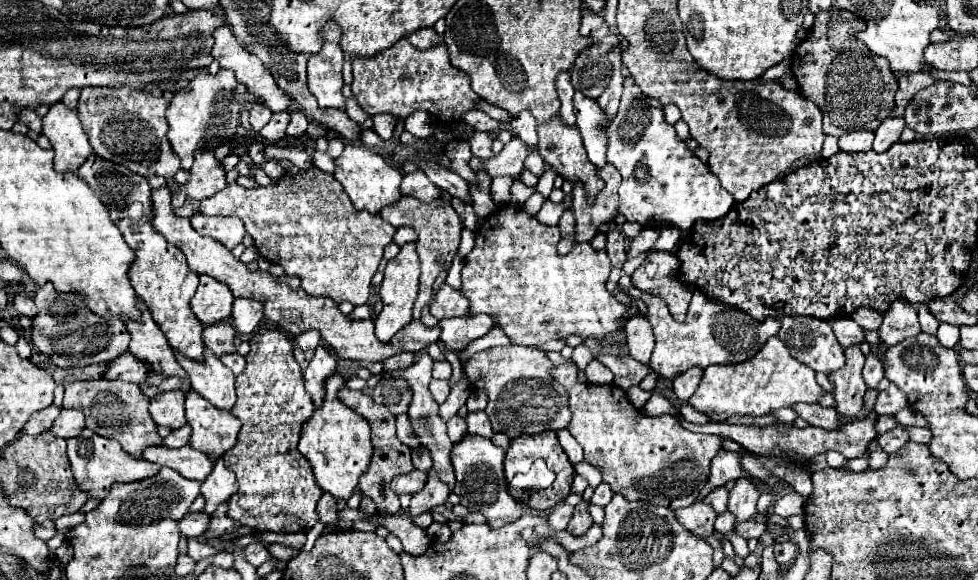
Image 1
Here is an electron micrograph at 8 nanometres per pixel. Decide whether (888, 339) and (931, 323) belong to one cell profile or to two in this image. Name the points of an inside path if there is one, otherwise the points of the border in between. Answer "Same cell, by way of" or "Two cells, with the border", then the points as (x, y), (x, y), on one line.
Two cells, with the border (915, 305), (918, 314), (918, 319), (920, 322), (920, 333)

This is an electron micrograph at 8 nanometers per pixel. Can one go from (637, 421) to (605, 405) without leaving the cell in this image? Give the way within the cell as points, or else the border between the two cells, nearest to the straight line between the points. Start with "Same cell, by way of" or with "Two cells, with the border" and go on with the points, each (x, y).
Same cell, by way of (619, 416)

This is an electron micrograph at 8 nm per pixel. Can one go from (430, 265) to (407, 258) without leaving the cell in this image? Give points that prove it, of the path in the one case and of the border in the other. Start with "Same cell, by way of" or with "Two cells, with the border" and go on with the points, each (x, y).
Two cells, with the border (414, 319), (412, 311), (413, 306), (416, 304), (417, 296), (419, 293), (420, 278), (420, 264), (416, 249), (416, 242)

